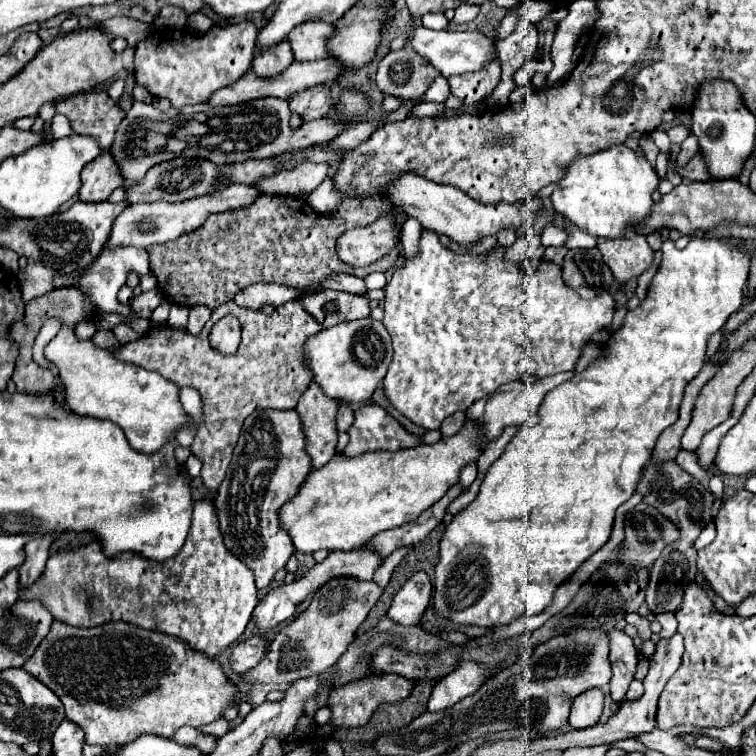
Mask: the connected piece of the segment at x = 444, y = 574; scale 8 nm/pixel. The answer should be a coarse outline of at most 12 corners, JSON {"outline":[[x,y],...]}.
{"outline":[[662,244],[606,352],[446,526],[434,610],[542,614],[612,534],[742,244]]}

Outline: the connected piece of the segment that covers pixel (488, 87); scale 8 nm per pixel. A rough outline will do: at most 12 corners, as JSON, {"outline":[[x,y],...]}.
{"outline":[[500,60],[450,76],[462,104],[484,102],[502,80]]}

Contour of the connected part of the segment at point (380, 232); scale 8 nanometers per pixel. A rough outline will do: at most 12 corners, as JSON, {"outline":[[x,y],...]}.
{"outline":[[390,218],[344,232],[338,256],[382,258],[392,250],[400,232]]}

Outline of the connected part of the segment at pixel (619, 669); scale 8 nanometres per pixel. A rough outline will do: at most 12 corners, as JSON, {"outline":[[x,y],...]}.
{"outline":[[610,630],[610,696],[624,702],[638,650],[622,630]]}

